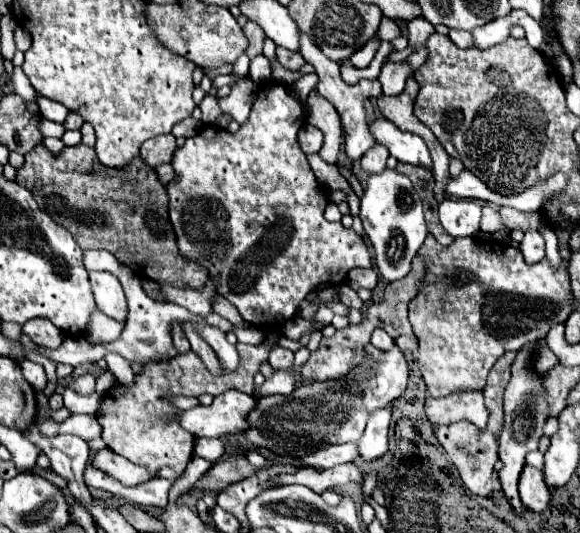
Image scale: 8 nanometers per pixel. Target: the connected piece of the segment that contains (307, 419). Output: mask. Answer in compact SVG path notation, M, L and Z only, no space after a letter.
M371 343L365 347L365 359L341 379L299 383L291 395L269 395L257 399L255 409L247 415L249 427L245 439L275 457L291 463L333 443L355 443L365 431L367 413L391 405L407 387L407 365L399 347L381 351Z

